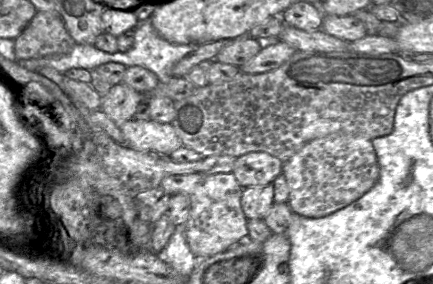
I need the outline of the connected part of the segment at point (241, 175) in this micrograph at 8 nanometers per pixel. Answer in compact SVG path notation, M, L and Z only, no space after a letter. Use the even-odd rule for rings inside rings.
M250 152L236 158L232 174L239 185L248 187L272 184L283 172L283 163L265 152Z

